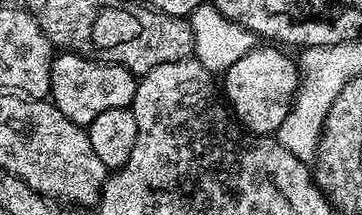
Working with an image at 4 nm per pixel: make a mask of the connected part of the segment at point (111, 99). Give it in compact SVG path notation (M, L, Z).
M60 52L52 60L50 101L74 124L86 128L94 116L102 116L110 108L131 107L137 81L137 75L116 62L99 62L75 52Z

